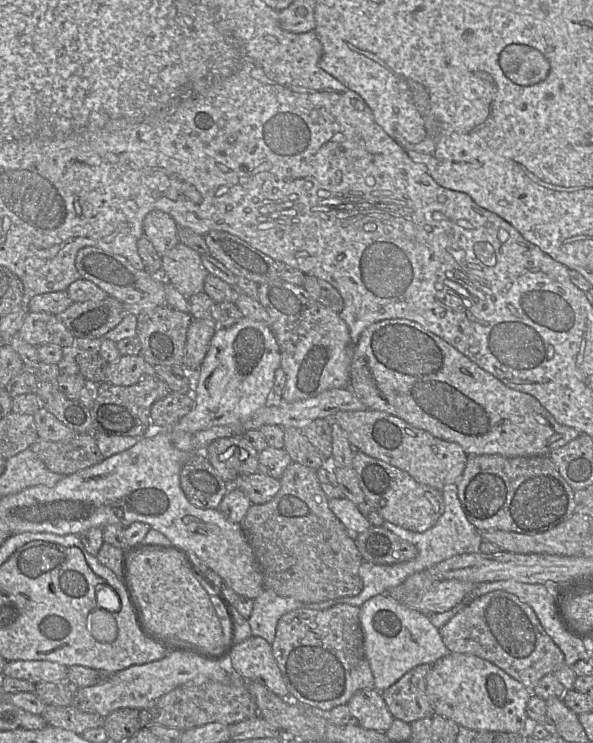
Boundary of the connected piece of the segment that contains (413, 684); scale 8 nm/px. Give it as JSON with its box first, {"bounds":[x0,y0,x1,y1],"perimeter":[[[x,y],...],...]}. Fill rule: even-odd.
{"bounds":[381,664,435,724],"perimeter":[[[432,664],[416,666],[381,692],[395,719],[411,724],[435,713],[426,694],[426,677],[431,666]]]}

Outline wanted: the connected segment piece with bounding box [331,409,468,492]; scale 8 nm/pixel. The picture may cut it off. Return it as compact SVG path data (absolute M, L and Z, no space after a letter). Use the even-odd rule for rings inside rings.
M370 409L339 411L331 421L341 426L355 450L395 466L417 482L441 492L447 486L456 485L465 469L468 455L459 444L436 438L389 413Z

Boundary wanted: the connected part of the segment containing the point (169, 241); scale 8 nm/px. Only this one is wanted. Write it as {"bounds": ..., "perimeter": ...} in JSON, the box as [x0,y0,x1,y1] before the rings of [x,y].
{"bounds":[144,210,178,257],"perimeter":[[[153,210],[144,218],[144,235],[151,241],[156,252],[162,257],[178,242],[178,226],[167,213]]]}

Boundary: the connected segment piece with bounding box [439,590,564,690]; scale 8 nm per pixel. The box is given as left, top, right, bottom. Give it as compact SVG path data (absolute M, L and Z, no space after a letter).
M496 590L473 600L439 629L451 653L471 654L485 659L528 689L564 663L564 654L545 632L533 609L517 596Z

